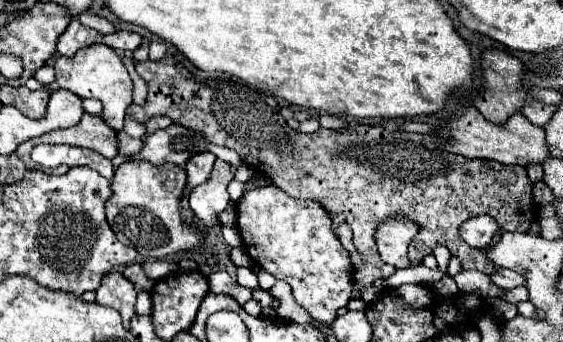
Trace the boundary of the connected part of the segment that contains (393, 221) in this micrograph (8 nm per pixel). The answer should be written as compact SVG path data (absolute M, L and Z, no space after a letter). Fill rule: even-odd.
M390 214L386 222L378 224L376 230L376 246L382 261L396 268L408 268L408 244L418 232L418 224L402 214ZM396 262L396 264L394 264Z

